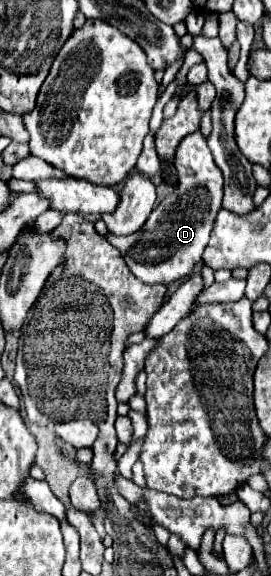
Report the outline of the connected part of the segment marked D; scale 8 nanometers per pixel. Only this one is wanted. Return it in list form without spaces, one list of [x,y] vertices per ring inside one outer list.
[[[201,128],[185,136],[175,150],[175,168],[179,172],[177,196],[167,196],[157,210],[151,212],[145,226],[129,236],[109,234],[107,240],[123,254],[129,270],[145,284],[171,284],[191,272],[191,268],[201,262],[203,248],[209,242],[209,234],[215,216],[221,208],[223,196],[223,176],[215,166],[211,150],[201,134]]]

